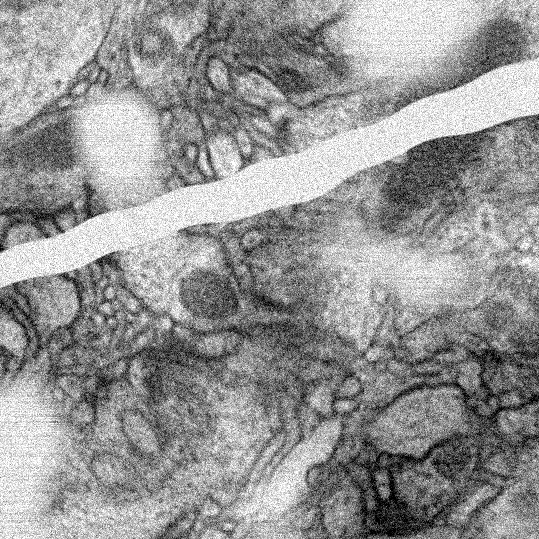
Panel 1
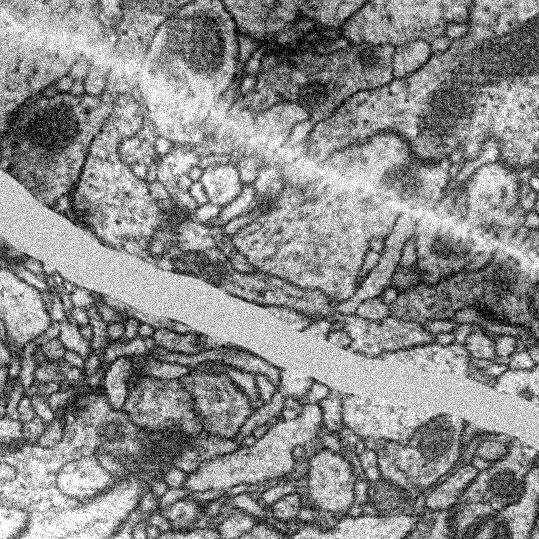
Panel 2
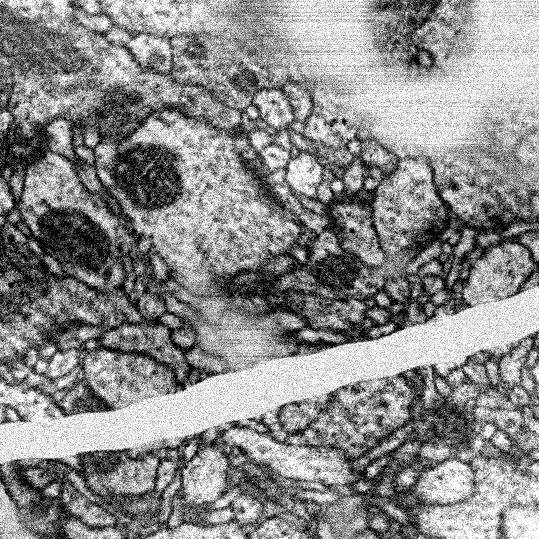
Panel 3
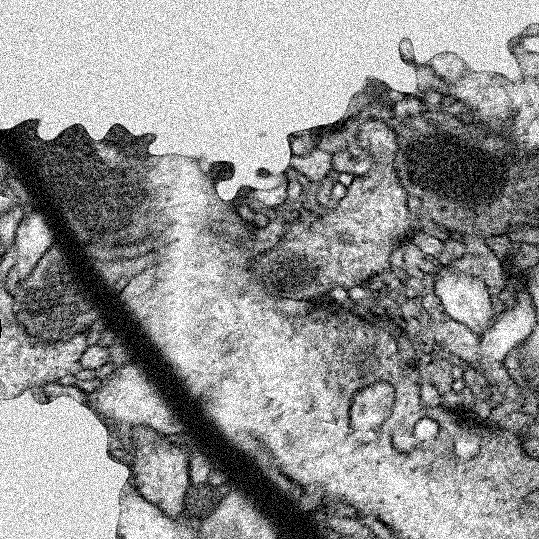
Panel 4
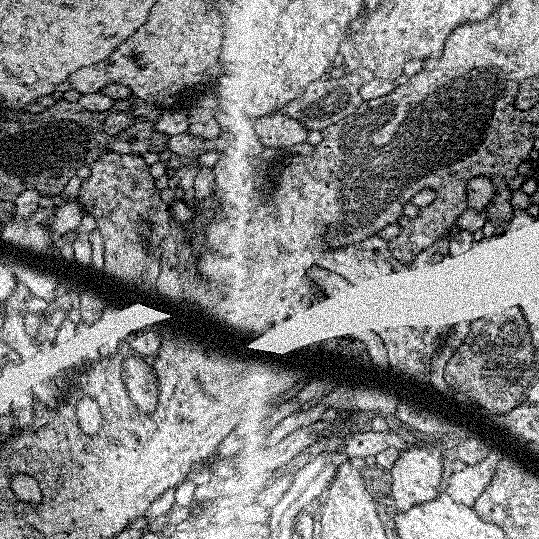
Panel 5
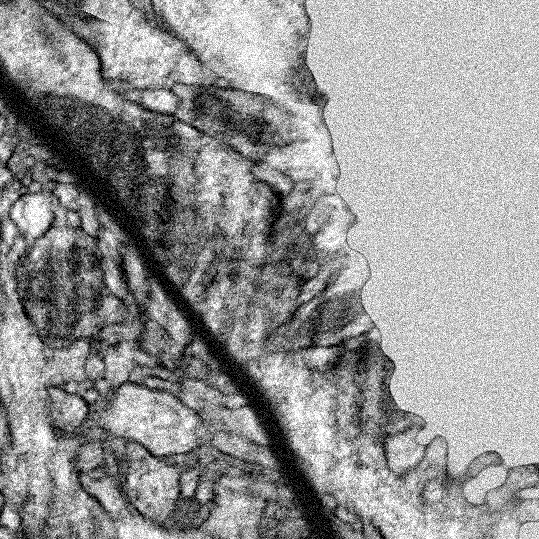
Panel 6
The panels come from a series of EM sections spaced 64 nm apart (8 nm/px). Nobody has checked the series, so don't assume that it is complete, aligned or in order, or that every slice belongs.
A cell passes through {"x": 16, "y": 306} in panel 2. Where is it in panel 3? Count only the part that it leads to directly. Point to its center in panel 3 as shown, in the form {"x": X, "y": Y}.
{"x": 498, "y": 274}

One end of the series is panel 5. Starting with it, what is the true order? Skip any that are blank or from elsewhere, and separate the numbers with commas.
5, 4, 6, 1, 2, 3

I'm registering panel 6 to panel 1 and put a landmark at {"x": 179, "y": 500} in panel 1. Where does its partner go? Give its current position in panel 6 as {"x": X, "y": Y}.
{"x": 376, "y": 506}

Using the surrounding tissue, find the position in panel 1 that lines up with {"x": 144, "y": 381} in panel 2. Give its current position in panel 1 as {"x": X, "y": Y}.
{"x": 165, "y": 385}

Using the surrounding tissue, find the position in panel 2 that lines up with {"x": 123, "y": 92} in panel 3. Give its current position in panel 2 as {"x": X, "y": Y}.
{"x": 433, "y": 100}

